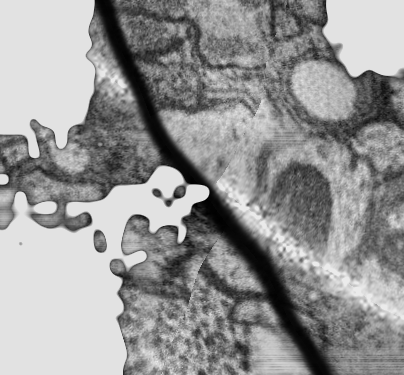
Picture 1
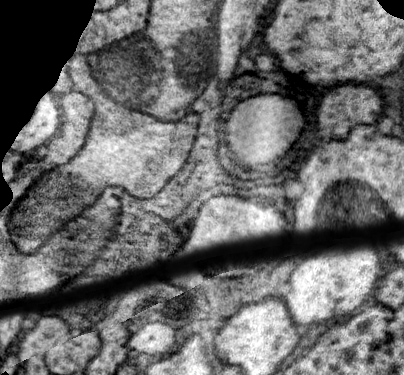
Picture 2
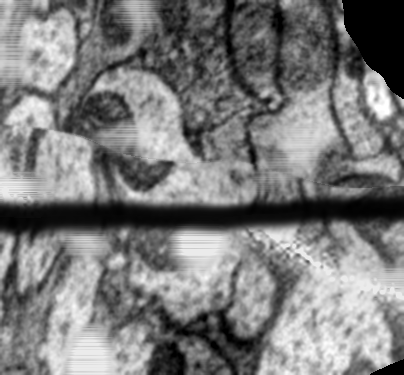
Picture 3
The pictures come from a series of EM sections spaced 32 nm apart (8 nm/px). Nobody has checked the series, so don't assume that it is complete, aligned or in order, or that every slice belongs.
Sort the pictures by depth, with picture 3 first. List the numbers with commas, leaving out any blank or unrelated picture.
3, 2, 1

